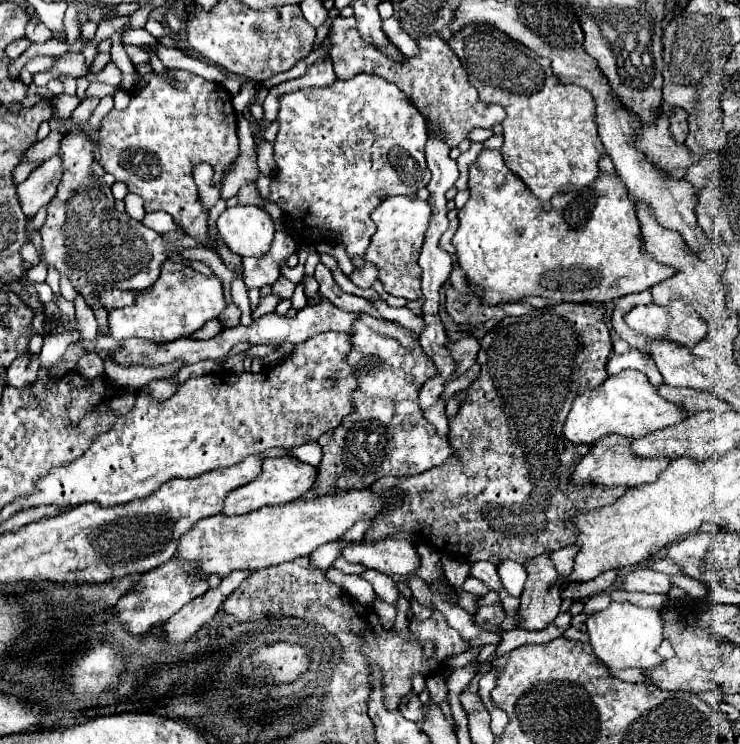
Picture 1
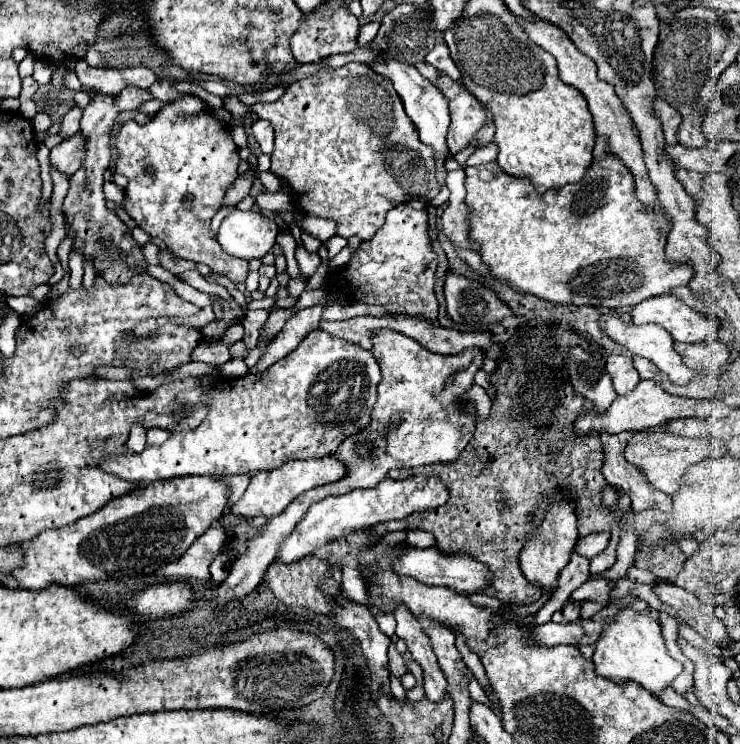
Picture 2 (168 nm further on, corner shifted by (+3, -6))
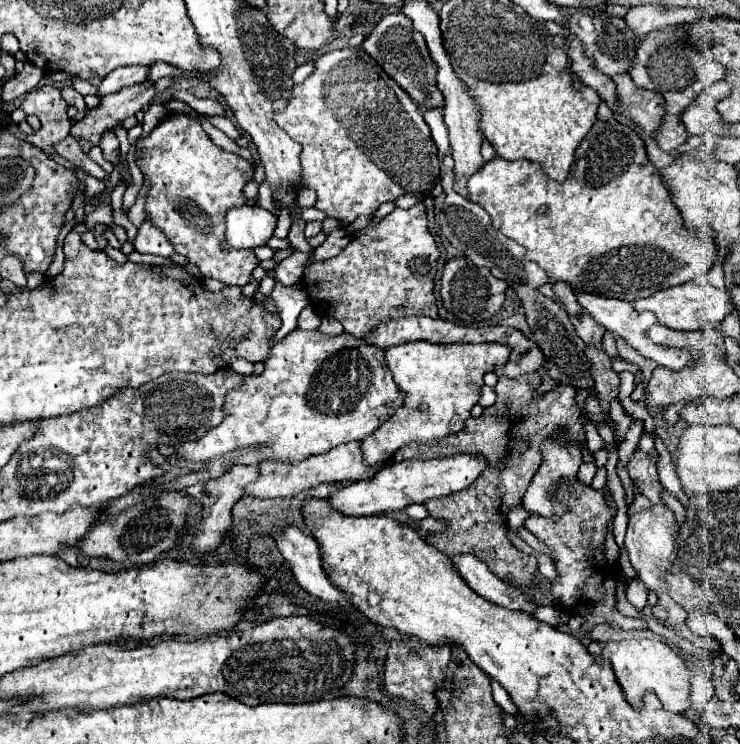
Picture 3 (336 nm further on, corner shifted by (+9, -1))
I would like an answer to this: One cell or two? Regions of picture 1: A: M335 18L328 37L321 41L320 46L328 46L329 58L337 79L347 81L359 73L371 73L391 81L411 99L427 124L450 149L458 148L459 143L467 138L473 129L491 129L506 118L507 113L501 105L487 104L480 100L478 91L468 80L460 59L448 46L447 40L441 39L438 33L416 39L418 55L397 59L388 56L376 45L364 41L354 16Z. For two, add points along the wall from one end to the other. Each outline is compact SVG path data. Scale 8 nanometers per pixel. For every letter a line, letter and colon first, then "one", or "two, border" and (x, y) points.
A: one

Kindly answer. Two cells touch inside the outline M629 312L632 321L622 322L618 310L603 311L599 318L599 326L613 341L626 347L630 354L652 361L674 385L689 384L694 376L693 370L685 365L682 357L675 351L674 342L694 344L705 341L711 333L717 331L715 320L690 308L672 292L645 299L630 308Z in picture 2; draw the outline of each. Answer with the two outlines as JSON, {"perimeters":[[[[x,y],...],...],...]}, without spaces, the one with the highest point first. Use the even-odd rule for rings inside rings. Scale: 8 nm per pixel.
{"perimeters":[[[[672,292],[641,301],[629,309],[632,323],[655,323],[673,337],[674,342],[701,343],[717,331],[717,323],[692,309]]],[[[618,310],[603,311],[601,318],[599,318],[599,326],[613,341],[626,347],[630,354],[652,361],[662,371],[662,374],[666,374],[667,378],[674,385],[687,385],[693,379],[692,368],[687,367],[682,357],[675,351],[674,339],[663,327],[655,323],[635,325],[632,321],[622,322]]]]}

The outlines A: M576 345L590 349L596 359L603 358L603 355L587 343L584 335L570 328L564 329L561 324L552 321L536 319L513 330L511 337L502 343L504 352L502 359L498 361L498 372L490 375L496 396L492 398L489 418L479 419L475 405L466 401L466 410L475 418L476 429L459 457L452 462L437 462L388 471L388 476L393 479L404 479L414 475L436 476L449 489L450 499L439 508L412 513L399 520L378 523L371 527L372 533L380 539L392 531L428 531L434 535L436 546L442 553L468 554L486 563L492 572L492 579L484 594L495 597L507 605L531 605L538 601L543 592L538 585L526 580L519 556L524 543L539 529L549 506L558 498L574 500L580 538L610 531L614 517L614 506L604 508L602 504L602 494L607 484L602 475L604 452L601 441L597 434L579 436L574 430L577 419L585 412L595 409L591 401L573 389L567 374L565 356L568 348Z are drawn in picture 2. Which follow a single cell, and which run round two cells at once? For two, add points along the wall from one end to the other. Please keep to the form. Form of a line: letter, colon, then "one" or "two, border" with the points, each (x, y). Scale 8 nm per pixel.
A: one

